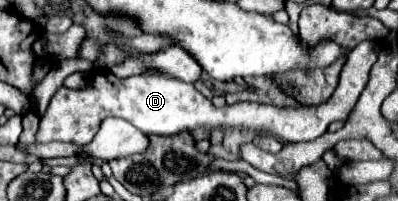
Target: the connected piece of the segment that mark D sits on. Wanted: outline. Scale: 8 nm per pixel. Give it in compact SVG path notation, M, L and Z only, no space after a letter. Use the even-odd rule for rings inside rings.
M362 40L350 54L348 64L340 72L340 84L336 92L318 106L272 106L256 102L236 102L232 106L216 108L206 96L202 96L192 84L174 80L170 76L158 74L140 74L118 78L108 70L92 72L90 82L84 88L72 90L62 86L50 100L48 110L40 118L36 132L36 142L72 142L72 144L90 144L98 124L106 116L118 116L132 122L146 136L176 136L182 132L192 132L202 128L212 130L254 130L258 134L278 136L286 142L304 142L322 136L328 130L328 124L334 120L346 120L354 108L362 88L368 82L368 72L376 62L380 46L376 40Z

